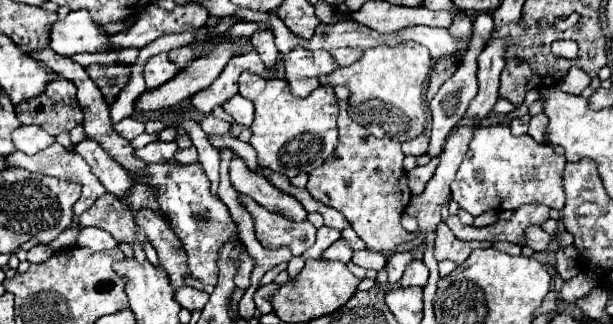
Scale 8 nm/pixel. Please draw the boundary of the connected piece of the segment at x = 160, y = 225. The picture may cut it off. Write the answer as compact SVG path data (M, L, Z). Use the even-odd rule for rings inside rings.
M139 210L135 214L135 222L137 222L137 226L141 226L141 230L145 230L145 236L157 250L159 266L169 274L171 284L175 288L189 284L197 290L203 290L203 284L189 274L187 254L185 254L179 238L169 228L169 224L153 210Z

